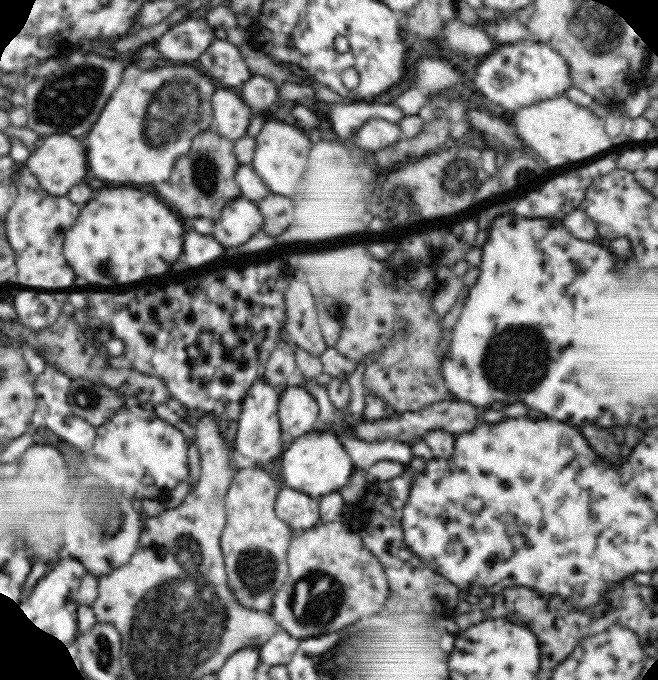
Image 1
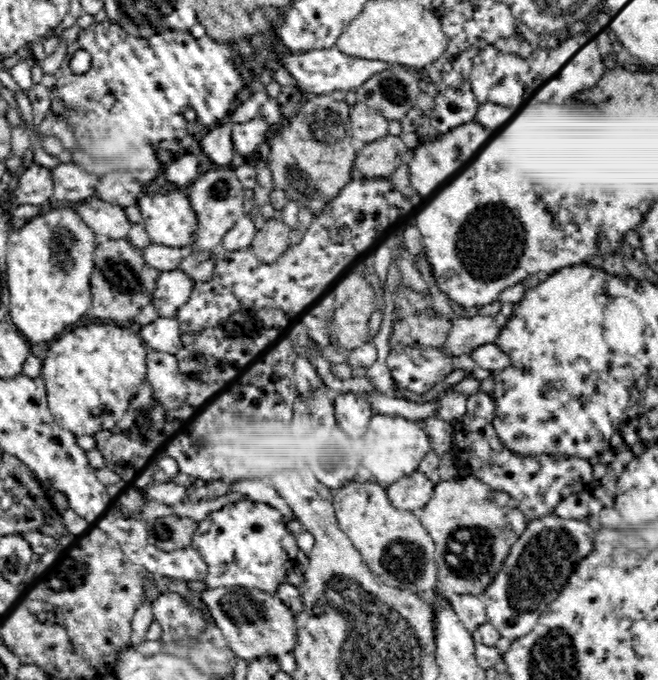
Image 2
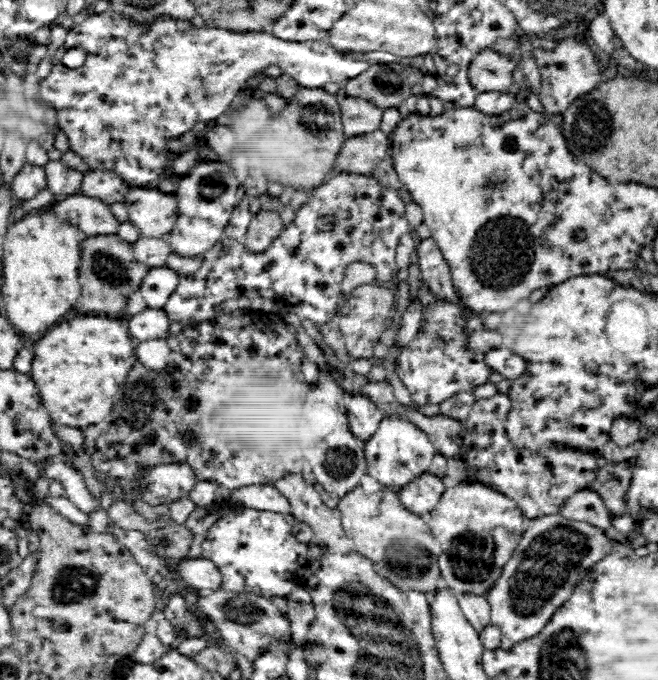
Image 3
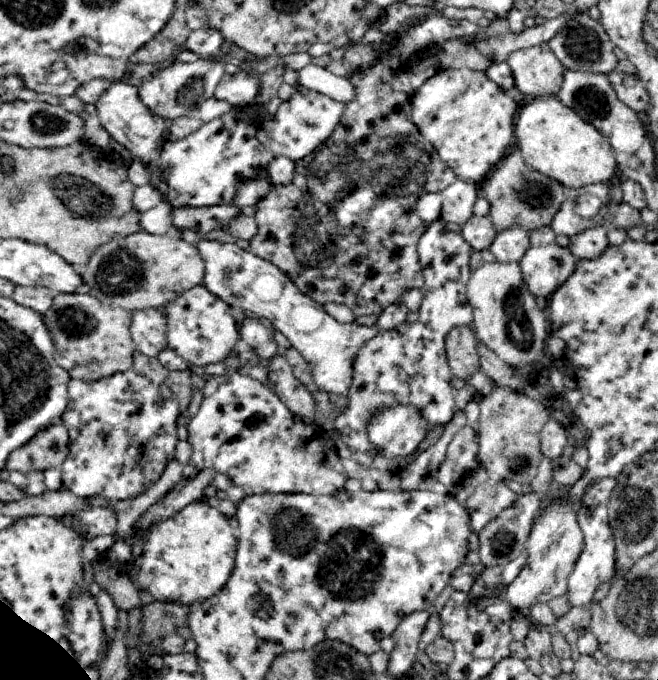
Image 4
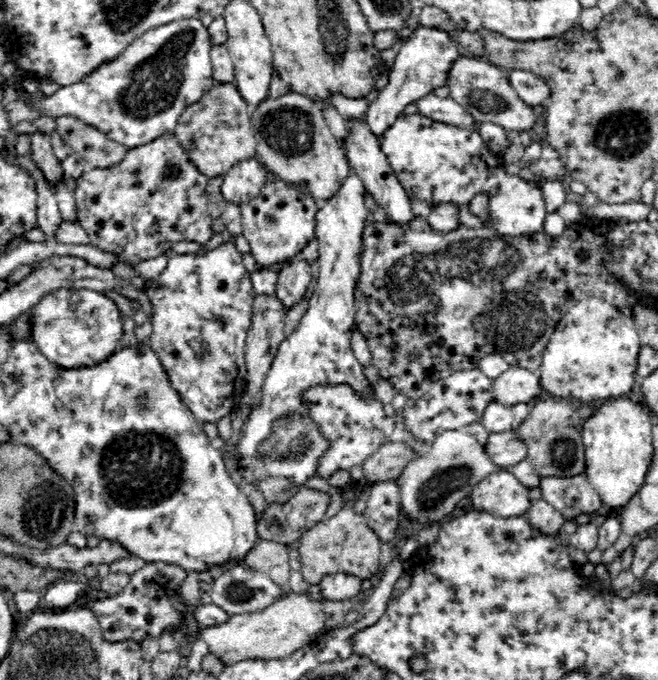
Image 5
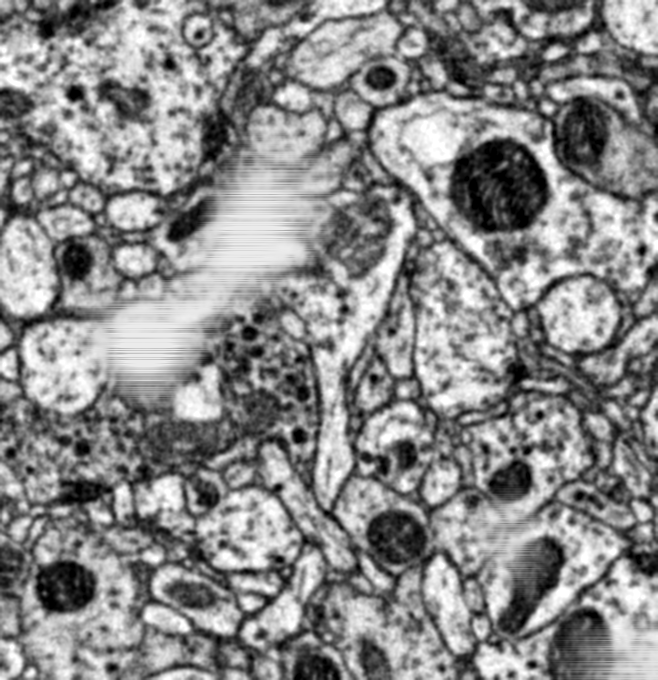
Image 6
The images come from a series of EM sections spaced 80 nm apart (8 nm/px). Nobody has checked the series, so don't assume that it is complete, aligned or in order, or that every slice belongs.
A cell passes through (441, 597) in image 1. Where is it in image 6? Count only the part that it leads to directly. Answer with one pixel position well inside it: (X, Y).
(521, 460)

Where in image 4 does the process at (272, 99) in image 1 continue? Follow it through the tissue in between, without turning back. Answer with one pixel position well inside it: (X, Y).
(592, 242)

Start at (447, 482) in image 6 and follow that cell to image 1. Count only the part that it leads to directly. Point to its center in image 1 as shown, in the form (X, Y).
(297, 511)

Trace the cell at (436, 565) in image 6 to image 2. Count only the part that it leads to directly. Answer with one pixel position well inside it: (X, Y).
(456, 657)

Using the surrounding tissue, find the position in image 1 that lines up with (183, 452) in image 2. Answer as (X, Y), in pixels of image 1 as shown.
(144, 341)

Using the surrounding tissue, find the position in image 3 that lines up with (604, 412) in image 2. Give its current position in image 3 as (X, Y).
(607, 415)

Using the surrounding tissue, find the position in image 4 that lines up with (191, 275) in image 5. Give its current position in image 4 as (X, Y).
(205, 429)

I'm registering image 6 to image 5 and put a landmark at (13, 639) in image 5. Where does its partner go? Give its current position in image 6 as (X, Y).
(600, 0)

